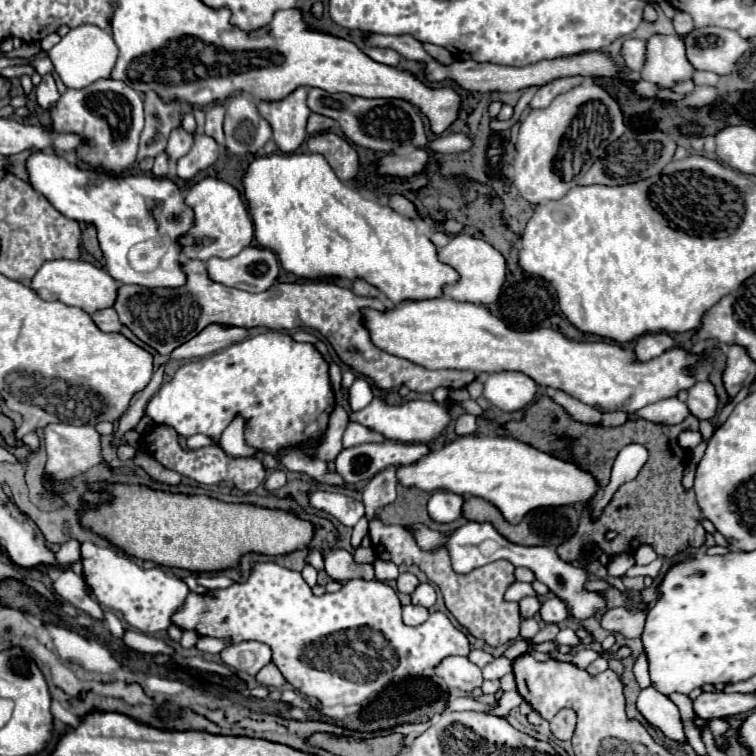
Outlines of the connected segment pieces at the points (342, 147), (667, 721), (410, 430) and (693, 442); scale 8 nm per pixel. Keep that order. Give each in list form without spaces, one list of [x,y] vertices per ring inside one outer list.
[[[323,132],[309,136],[307,148],[313,154],[321,154],[339,176],[339,180],[353,180],[359,170],[359,160],[355,148],[341,136],[333,132]]]
[[[653,686],[645,688],[639,694],[637,708],[647,718],[647,722],[657,726],[665,736],[679,740],[679,742],[685,742],[679,710],[665,694],[657,692]]]
[[[341,390],[334,392],[336,403],[347,410],[349,418],[353,422],[363,424],[375,432],[381,432],[383,436],[387,436],[389,440],[395,440],[395,442],[419,442],[419,444],[435,442],[447,430],[447,426],[451,422],[447,404],[437,404],[437,402],[427,402],[427,400],[407,400],[407,402],[401,402],[399,406],[387,406],[381,398],[375,398],[367,408],[353,412]]]
[[[683,430],[679,436],[679,446],[687,448],[687,450],[693,450],[697,444],[701,443],[701,434],[699,431]]]

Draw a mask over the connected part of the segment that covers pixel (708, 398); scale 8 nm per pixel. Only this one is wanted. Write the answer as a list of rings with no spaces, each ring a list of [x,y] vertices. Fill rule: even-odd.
[[[697,382],[687,394],[689,394],[687,406],[695,418],[711,420],[717,416],[719,396],[717,396],[711,382]]]

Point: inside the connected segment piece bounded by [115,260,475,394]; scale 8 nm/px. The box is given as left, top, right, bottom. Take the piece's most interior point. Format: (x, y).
(163, 318)

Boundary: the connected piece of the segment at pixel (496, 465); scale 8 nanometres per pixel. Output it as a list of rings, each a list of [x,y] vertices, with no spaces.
[[[474,435],[469,438],[457,438],[447,446],[431,450],[427,456],[423,456],[419,462],[411,466],[399,466],[397,478],[403,486],[415,486],[419,490],[435,492],[435,490],[449,490],[461,496],[479,496],[491,504],[495,504],[501,514],[511,522],[519,524],[527,512],[535,508],[545,506],[587,506],[593,502],[593,498],[603,494],[601,484],[591,476],[591,472],[583,472],[583,468],[575,468],[569,460],[559,460],[557,456],[547,456],[547,452],[539,452],[537,448],[531,448],[529,444],[523,444],[521,440],[509,436],[498,435]]]

